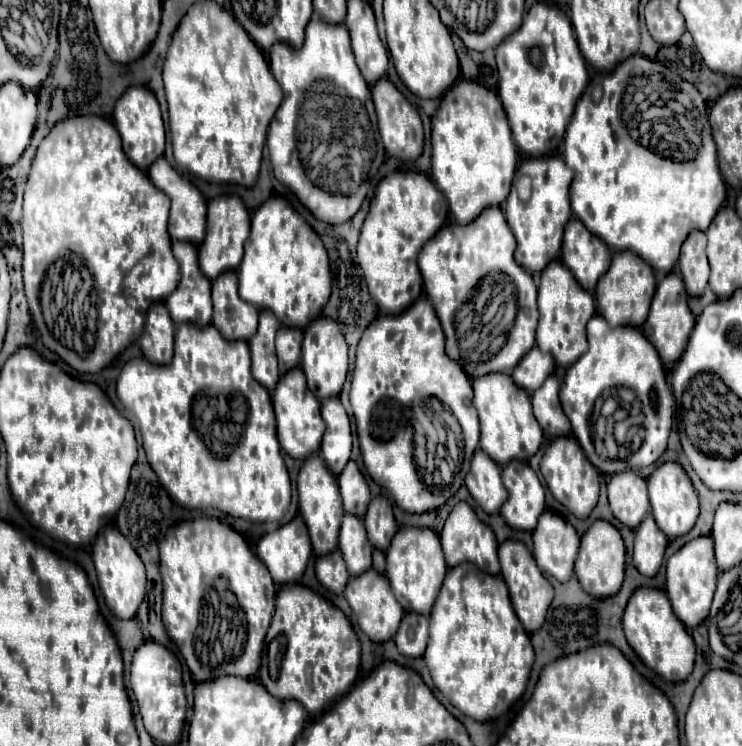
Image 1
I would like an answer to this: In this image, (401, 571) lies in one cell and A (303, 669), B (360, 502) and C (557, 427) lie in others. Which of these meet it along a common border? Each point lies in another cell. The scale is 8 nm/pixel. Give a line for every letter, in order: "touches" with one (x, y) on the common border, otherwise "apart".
A: apart
B: apart
C: apart

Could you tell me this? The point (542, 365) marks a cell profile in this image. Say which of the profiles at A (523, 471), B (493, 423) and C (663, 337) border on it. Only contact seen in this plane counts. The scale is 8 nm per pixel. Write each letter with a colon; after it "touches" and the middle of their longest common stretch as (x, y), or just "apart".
A: apart
B: touches (518, 384)
C: apart

